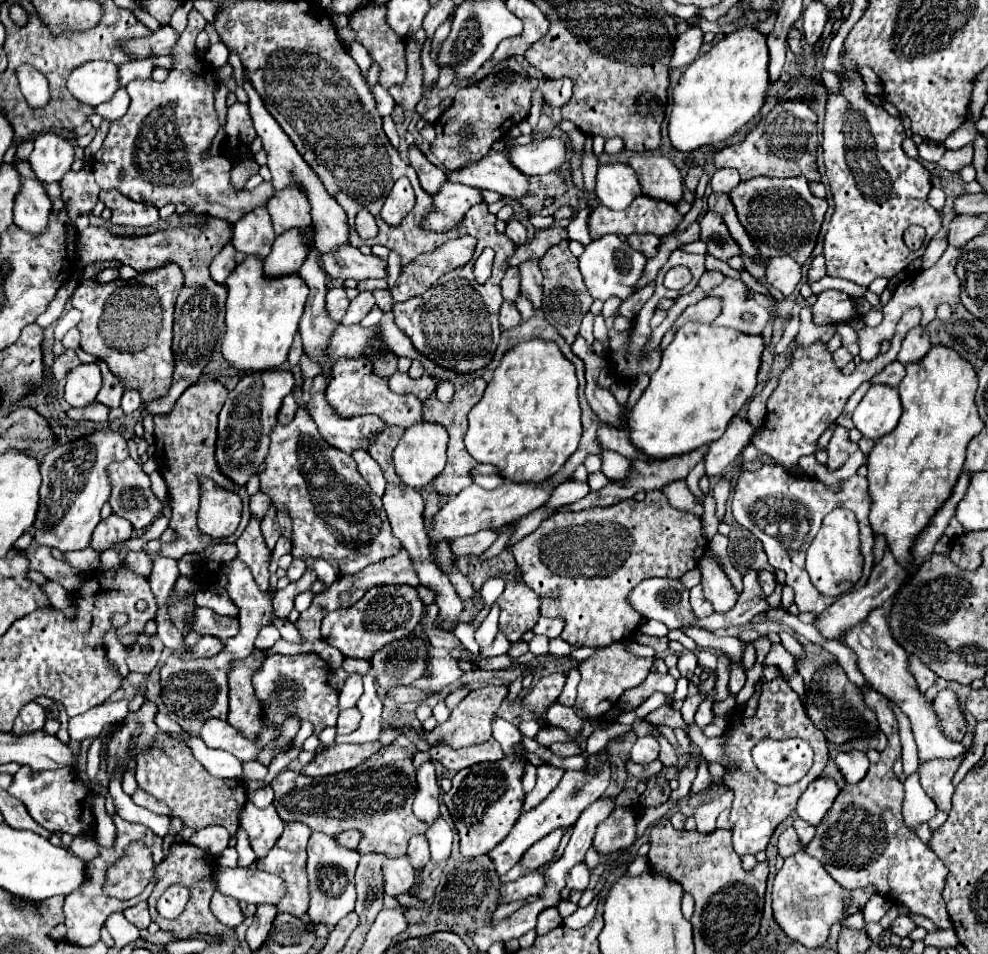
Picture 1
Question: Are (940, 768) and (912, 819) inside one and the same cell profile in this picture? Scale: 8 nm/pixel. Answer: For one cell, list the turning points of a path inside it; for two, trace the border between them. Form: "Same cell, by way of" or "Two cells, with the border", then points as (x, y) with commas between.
Two cells, with the border (918, 770), (920, 785), (926, 791), (926, 795), (936, 803), (938, 811)

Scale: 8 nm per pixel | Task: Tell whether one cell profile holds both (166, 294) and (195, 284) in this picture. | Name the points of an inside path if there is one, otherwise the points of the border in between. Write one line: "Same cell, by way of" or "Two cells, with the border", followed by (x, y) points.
Two cells, with the border (138, 273), (145, 273), (150, 269), (168, 263), (180, 266), (184, 272), (184, 286), (175, 304), (172, 349)

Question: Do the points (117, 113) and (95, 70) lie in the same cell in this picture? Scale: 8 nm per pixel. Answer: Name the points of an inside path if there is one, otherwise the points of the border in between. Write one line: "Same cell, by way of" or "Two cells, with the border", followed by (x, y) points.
Two cells, with the border (95, 108), (98, 105), (112, 99), (112, 97), (118, 92), (118, 89), (121, 87)

